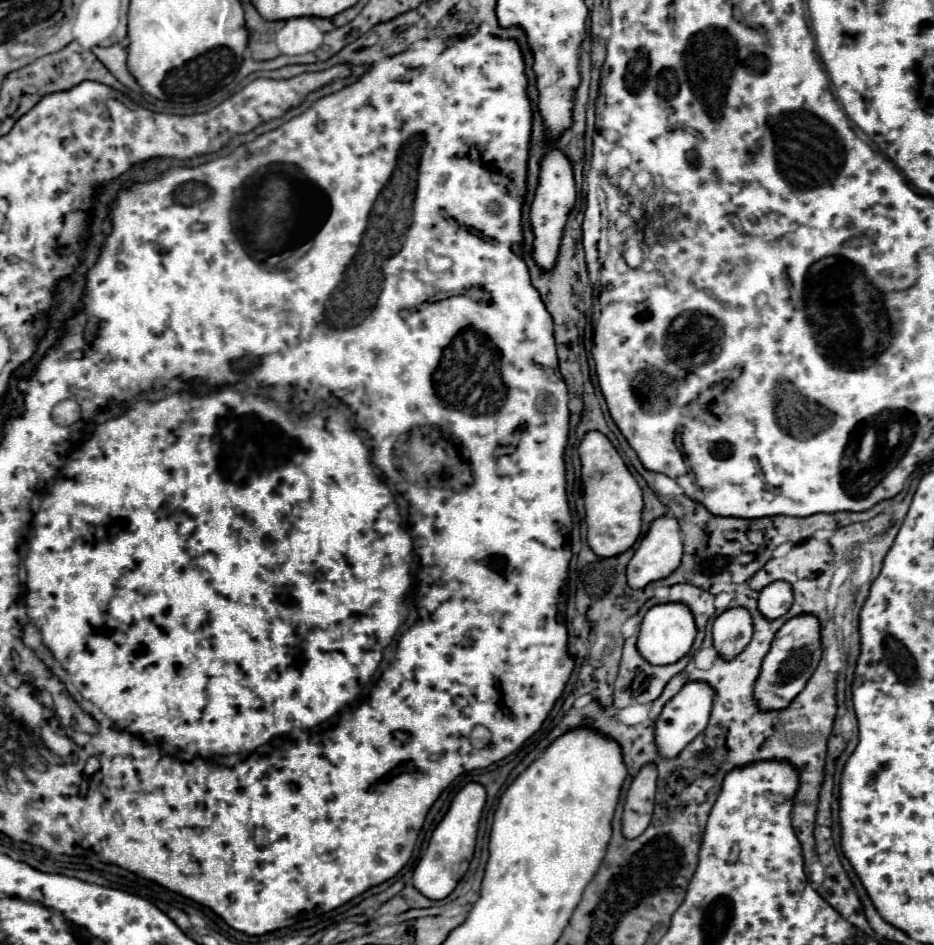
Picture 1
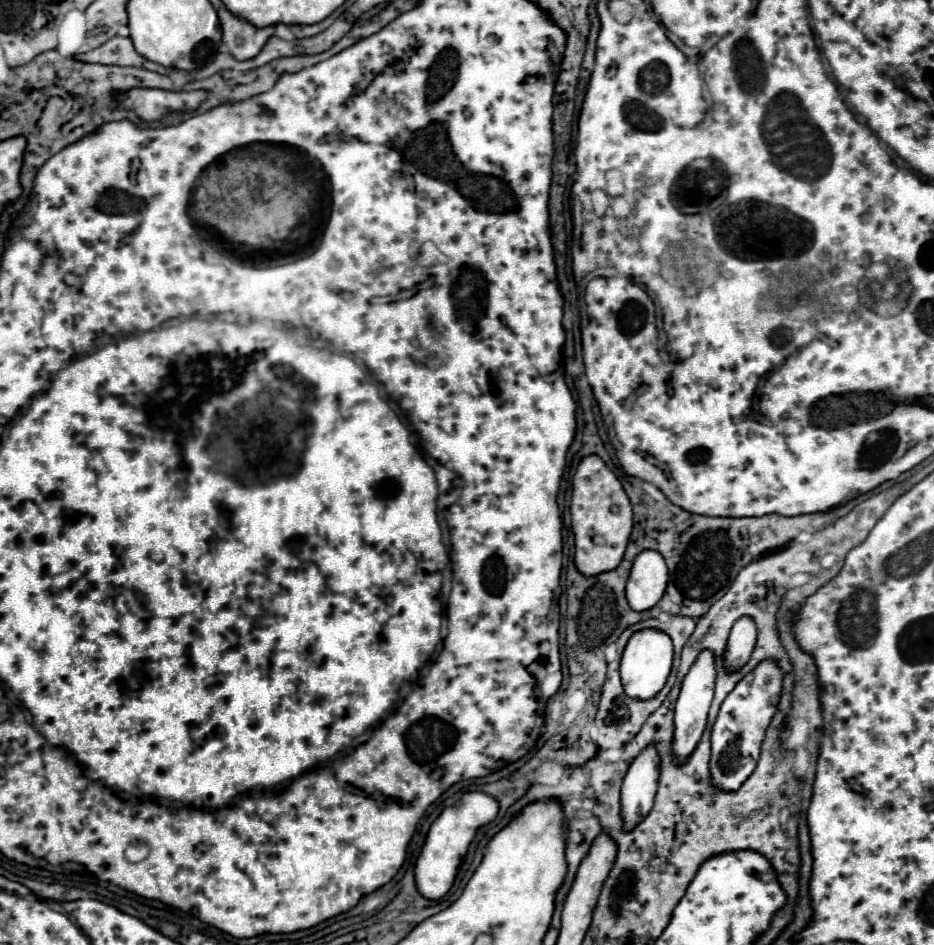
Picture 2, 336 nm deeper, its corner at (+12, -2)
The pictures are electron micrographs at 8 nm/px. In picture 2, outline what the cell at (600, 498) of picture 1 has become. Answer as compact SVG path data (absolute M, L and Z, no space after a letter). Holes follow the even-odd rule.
M597 454L585 456L573 476L571 496L571 528L575 536L575 566L585 576L597 576L601 572L617 568L621 562L629 534L633 528L631 502L617 480L617 476L605 466Z

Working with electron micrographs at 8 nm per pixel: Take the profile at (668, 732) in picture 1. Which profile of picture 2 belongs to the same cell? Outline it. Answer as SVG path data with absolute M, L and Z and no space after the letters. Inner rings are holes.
M653 744L643 748L643 752L629 766L623 788L621 788L621 812L625 828L631 830L641 822L653 806L657 794L657 776L659 776L661 756Z

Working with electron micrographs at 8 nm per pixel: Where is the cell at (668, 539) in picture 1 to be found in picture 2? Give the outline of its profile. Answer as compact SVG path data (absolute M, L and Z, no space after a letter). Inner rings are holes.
M643 550L637 554L625 588L629 606L637 612L655 606L665 592L667 578L667 564L657 550Z

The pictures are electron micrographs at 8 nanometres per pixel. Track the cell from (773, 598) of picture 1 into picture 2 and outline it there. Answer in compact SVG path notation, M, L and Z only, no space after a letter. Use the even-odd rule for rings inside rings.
M741 616L737 624L733 624L729 642L727 642L727 652L725 652L725 668L727 670L739 670L751 656L753 648L757 642L757 626L749 616Z

